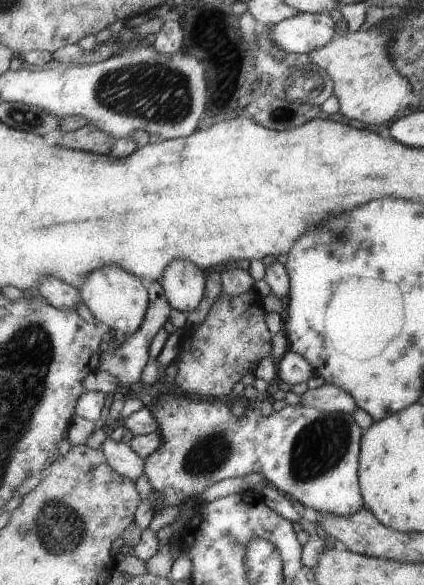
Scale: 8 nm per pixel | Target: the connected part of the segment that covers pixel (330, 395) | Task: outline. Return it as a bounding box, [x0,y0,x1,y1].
[301,383,357,413]

